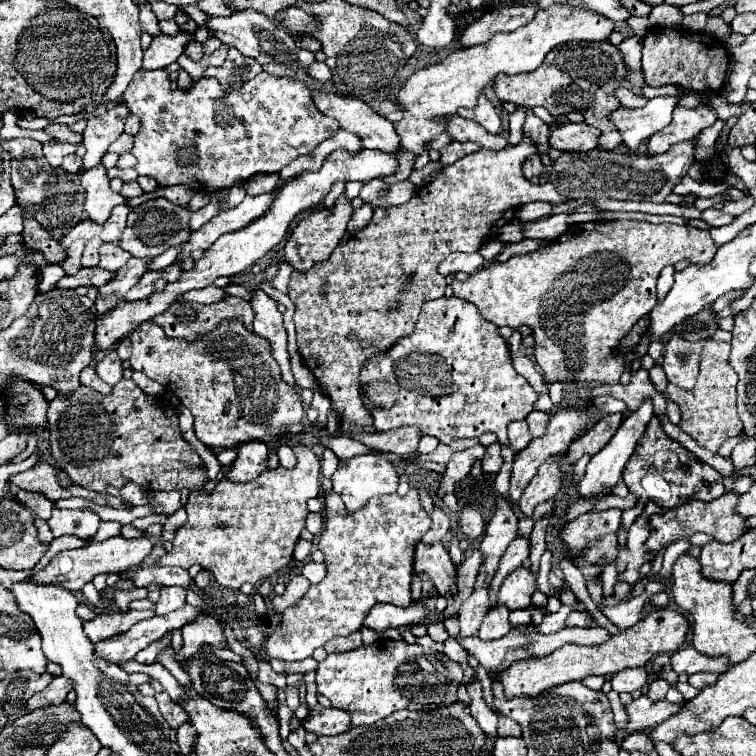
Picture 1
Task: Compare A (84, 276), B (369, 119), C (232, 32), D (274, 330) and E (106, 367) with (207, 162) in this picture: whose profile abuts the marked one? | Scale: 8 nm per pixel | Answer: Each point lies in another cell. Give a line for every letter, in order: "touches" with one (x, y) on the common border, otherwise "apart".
A: apart
B: touches (322, 112)
C: touches (287, 77)
D: apart
E: apart

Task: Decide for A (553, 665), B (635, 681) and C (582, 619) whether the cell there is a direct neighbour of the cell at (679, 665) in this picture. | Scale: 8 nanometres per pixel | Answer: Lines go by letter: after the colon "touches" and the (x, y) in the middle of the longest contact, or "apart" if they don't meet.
A: touches (677, 649)
B: apart
C: apart

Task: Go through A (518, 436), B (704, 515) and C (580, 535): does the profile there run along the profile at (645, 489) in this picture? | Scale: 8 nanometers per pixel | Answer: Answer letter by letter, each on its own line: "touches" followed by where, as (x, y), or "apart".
A: apart
B: touches (696, 499)
C: touches (621, 518)

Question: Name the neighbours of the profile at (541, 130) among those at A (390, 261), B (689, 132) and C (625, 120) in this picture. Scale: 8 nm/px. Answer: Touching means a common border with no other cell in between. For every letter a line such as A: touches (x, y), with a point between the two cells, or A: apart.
A: touches (532, 141)
B: apart
C: apart

